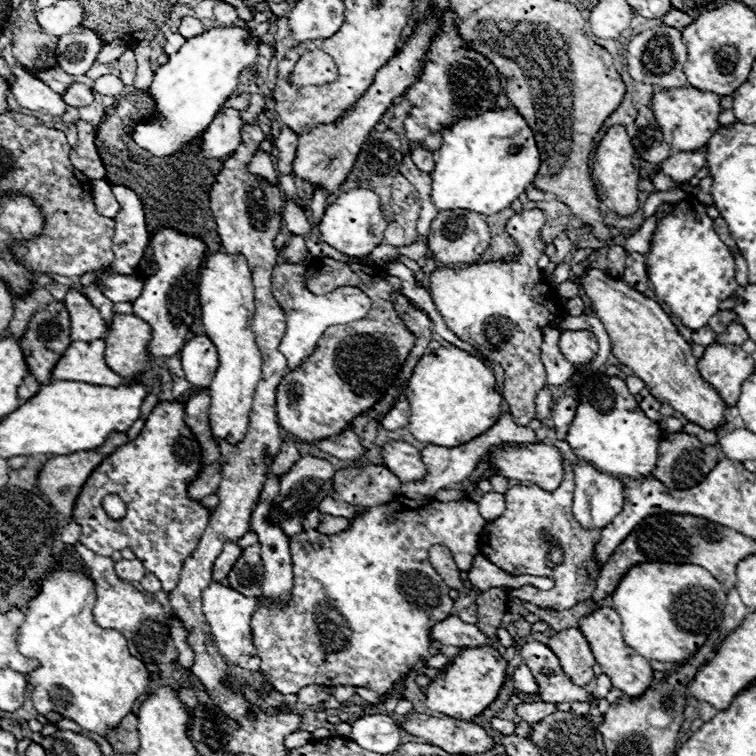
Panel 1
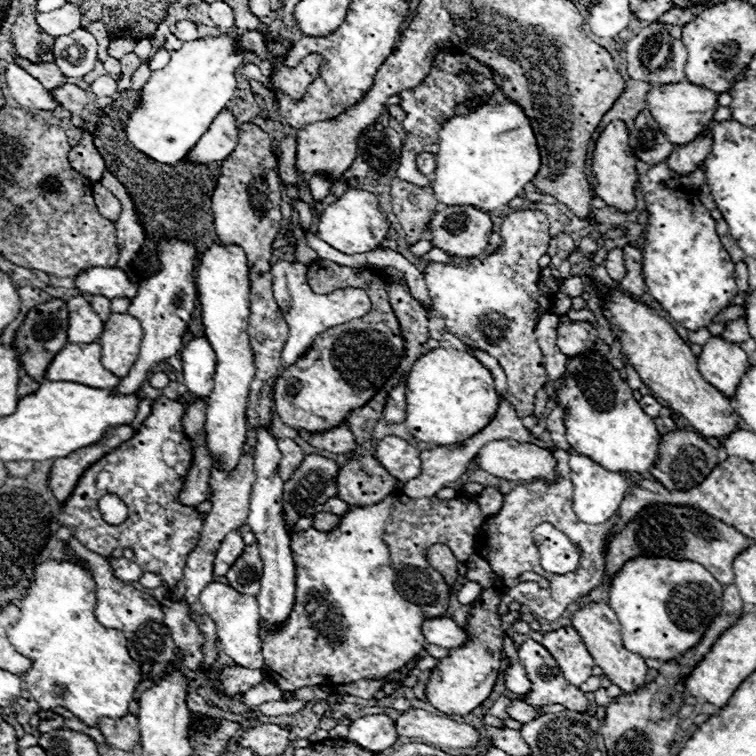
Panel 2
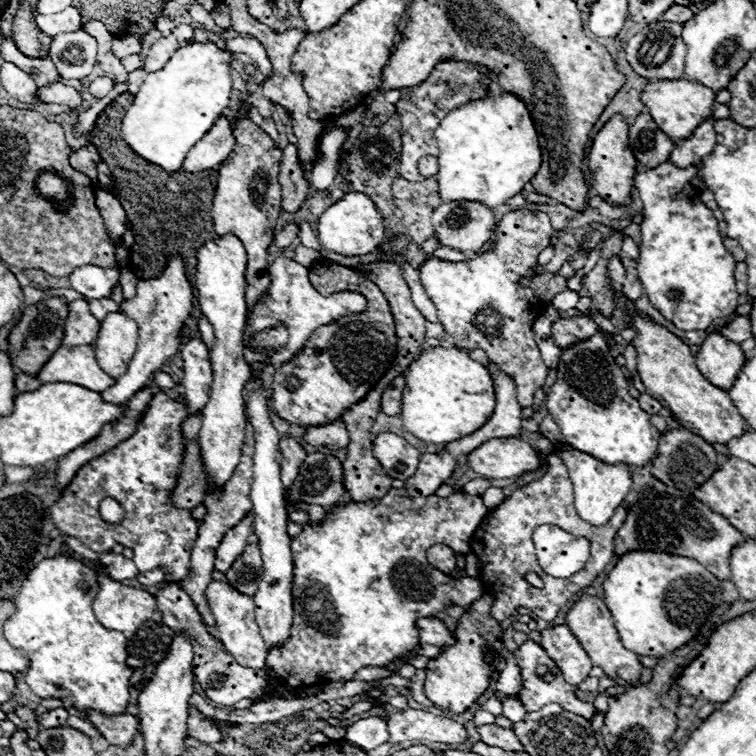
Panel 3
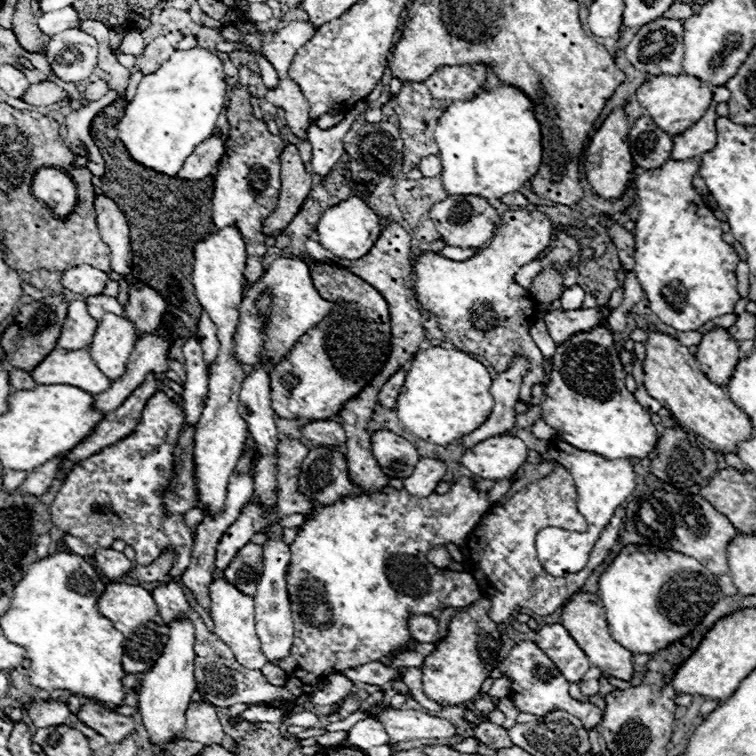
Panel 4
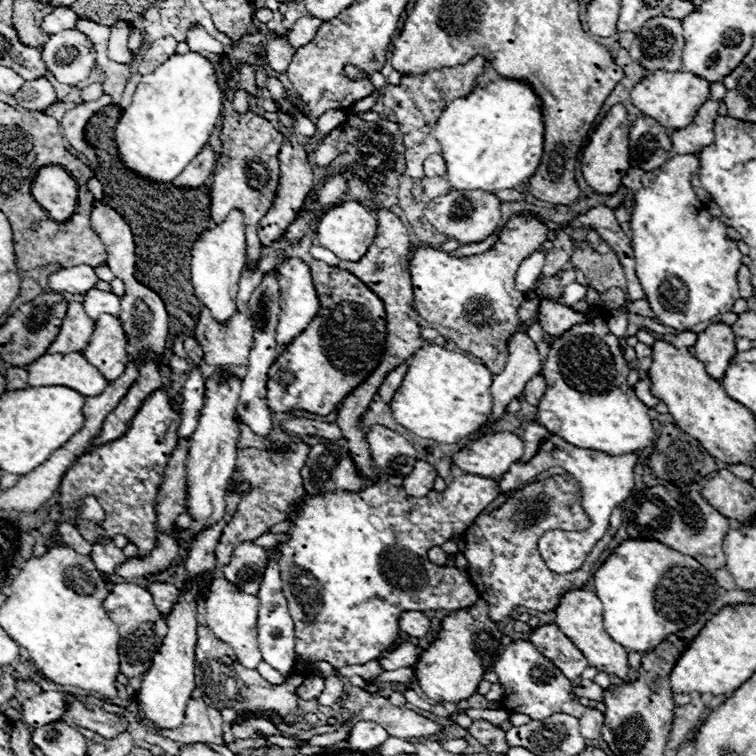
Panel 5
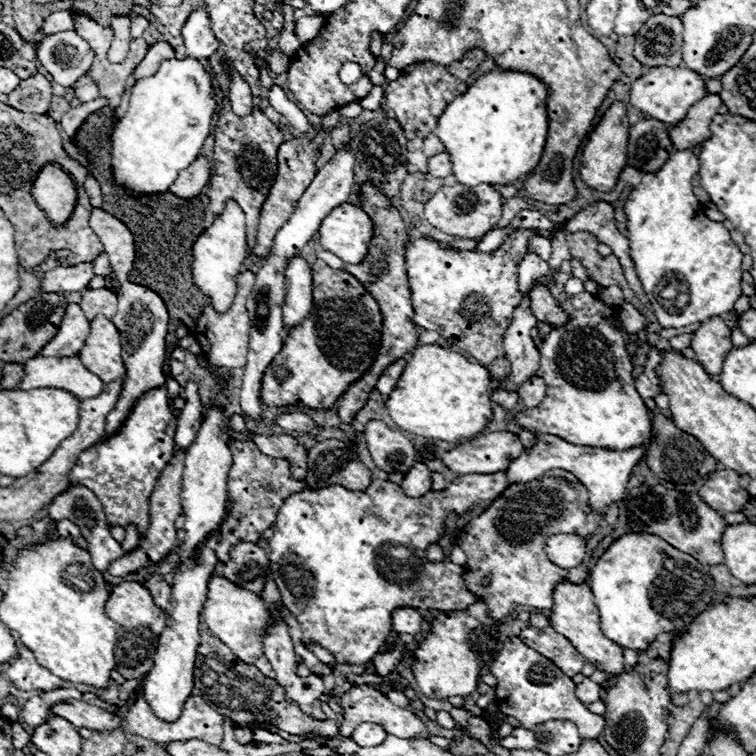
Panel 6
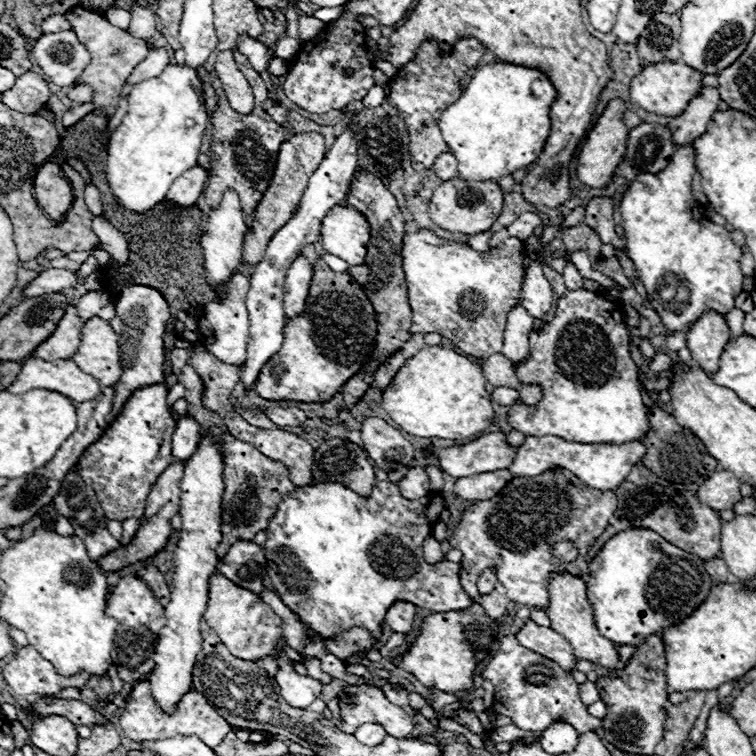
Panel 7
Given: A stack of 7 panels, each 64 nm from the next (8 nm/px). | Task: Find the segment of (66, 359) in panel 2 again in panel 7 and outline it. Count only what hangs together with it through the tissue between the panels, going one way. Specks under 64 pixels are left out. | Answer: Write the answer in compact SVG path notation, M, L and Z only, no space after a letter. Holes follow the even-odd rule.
M28 358L22 362L22 370L8 392L24 394L34 388L54 390L68 396L74 404L92 400L100 394L100 384L96 378L82 372L74 360L58 358L52 362Z

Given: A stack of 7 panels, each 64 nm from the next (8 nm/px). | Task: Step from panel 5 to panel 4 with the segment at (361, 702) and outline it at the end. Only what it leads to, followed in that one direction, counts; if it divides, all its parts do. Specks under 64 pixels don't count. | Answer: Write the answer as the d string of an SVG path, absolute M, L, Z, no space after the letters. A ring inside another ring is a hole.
M386 708L376 718L384 724L392 744L422 740L422 738L450 740L456 736L456 726L450 720L430 716L430 714L418 712L418 710Z

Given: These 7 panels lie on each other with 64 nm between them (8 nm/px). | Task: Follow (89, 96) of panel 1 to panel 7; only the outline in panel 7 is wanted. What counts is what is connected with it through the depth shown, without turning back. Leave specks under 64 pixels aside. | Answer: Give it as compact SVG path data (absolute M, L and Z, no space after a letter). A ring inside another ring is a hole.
M26 72L24 76L18 76L16 84L8 92L2 94L2 102L16 112L36 114L48 104L50 94L48 82L40 74Z

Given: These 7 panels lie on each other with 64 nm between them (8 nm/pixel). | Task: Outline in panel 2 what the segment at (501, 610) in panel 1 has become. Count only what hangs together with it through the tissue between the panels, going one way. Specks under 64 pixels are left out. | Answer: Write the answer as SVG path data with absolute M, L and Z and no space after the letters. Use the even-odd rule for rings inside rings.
M486 588L482 594L472 602L470 618L466 630L472 634L470 642L464 648L450 650L446 658L430 672L426 682L426 700L432 708L448 714L448 716L466 716L476 710L494 690L502 668L502 620L498 616L500 606L500 592L496 588Z

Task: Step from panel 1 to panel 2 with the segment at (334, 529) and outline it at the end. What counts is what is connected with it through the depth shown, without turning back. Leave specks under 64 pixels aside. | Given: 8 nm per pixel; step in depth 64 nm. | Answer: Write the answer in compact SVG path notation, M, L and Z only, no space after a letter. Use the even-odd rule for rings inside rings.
M318 512L318 514L314 514L314 528L316 528L316 530L330 532L330 530L338 528L338 522L340 522L340 518L334 516L334 514L328 514L328 512Z

